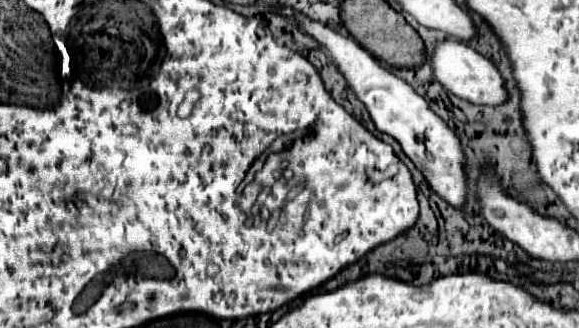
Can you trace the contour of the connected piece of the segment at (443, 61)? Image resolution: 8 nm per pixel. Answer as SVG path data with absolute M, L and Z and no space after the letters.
M447 40L447 42L437 44L435 50L429 54L429 64L433 66L433 74L443 88L447 88L455 96L459 96L471 104L501 106L509 100L509 92L505 88L503 76L497 70L497 66L491 60L487 60L485 56L481 56L479 52L475 52L465 42Z

